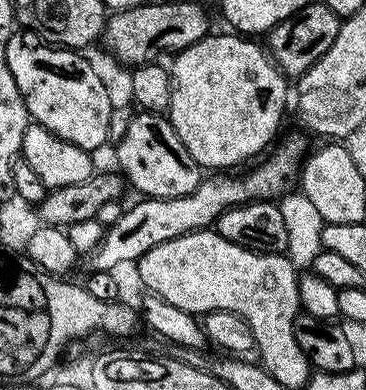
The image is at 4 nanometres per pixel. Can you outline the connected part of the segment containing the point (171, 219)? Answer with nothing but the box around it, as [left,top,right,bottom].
[89,132,308,273]

